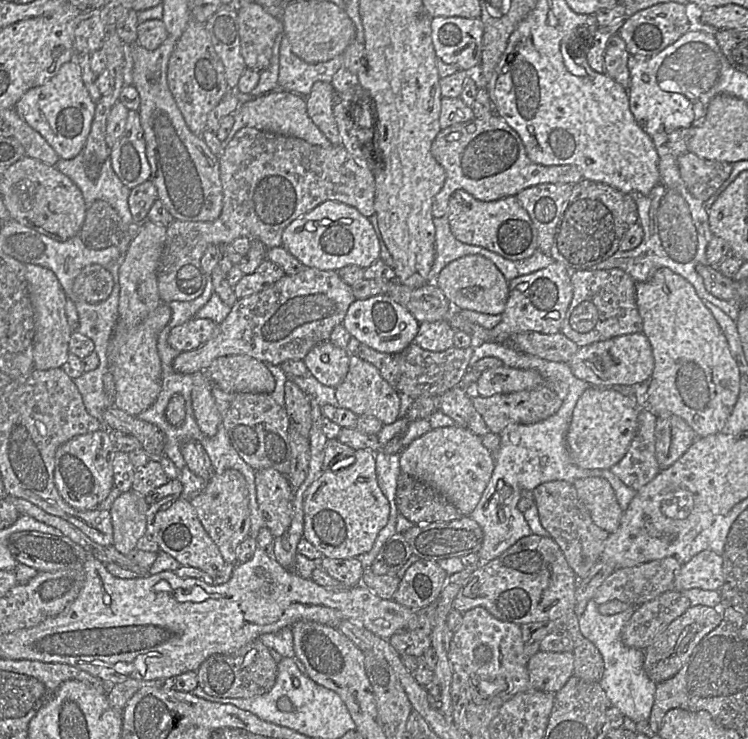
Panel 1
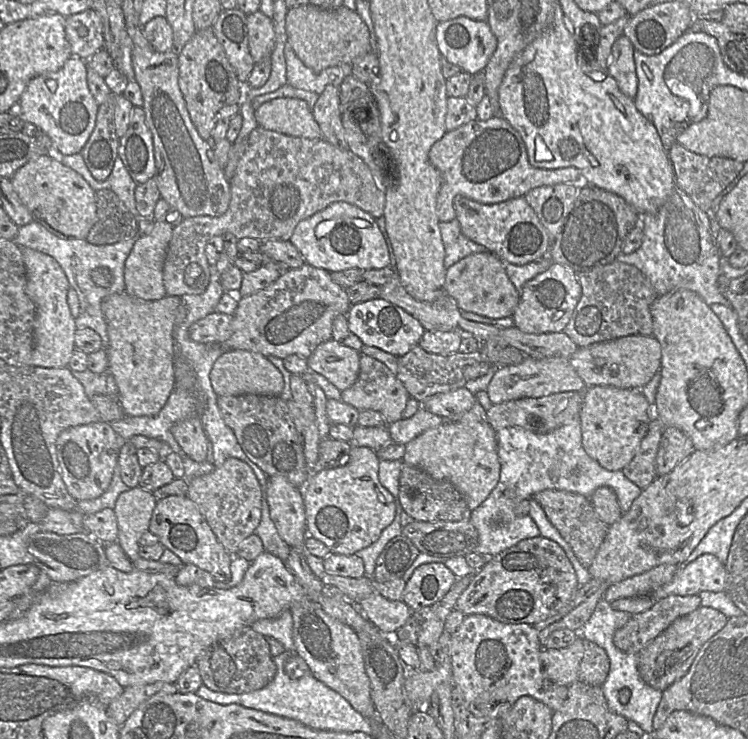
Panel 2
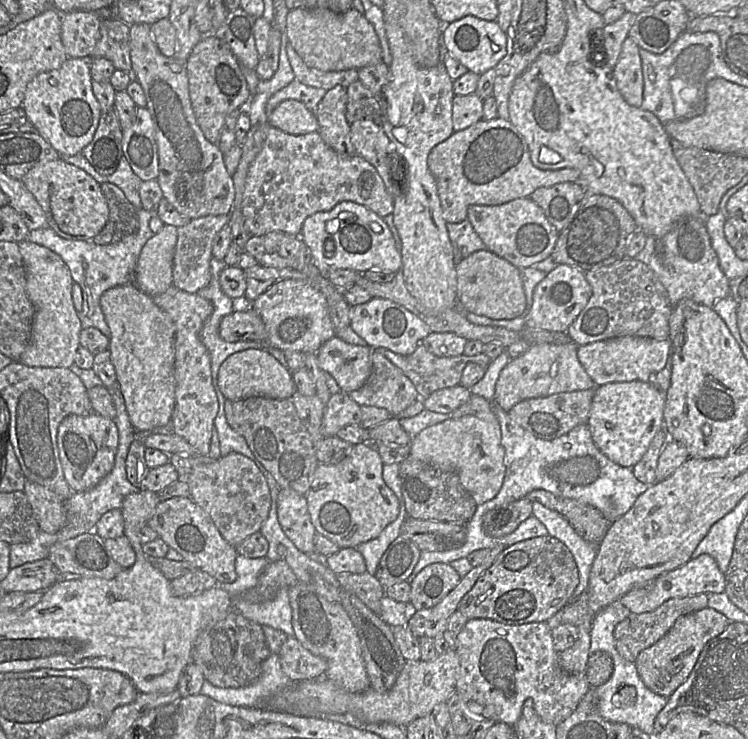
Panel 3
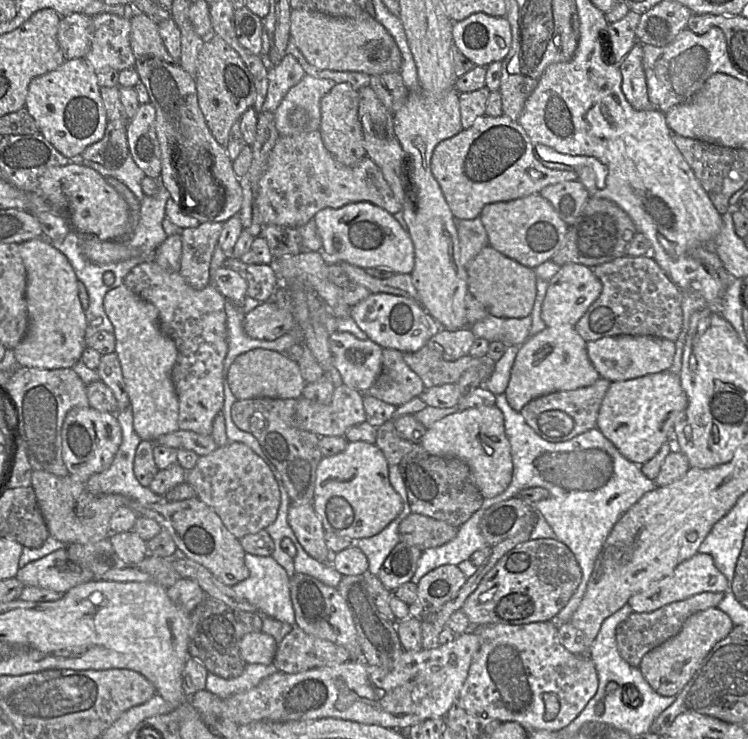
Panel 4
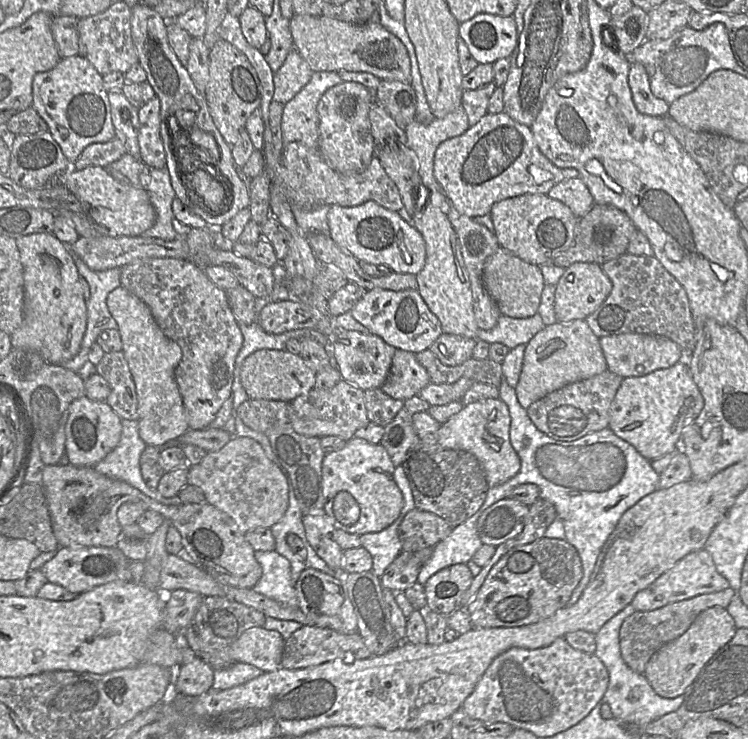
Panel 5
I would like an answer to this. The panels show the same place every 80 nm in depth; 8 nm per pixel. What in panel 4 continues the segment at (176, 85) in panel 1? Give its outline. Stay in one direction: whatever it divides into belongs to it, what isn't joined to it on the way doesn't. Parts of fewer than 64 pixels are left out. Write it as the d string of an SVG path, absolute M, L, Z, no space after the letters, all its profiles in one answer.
M212 35L205 39L197 59L194 75L198 105L213 137L222 145L227 145L232 125L252 108L256 99L254 78L240 58L222 38Z

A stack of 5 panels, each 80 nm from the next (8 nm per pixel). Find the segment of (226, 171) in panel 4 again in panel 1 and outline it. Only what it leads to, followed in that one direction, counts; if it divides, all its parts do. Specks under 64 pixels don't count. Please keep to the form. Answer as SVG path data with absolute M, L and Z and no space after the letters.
M169 35L155 50L148 50L138 43L131 45L134 60L133 85L140 96L138 112L146 144L146 156L151 167L150 180L156 186L158 198L163 202L175 220L214 221L221 214L223 206L219 159L200 136L196 136L191 132L169 90L167 68L176 42L177 39Z

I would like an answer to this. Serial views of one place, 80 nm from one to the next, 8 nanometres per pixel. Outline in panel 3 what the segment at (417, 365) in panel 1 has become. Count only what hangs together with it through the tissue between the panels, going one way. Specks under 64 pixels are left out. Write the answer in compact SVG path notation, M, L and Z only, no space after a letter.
M419 344L410 355L397 354L386 348L375 348L373 351L379 351L395 366L401 369L404 375L408 377L415 386L421 400L424 400L437 390L460 385L462 372L467 364L476 363L487 369L491 362L491 359L483 352L471 356L461 354L453 357L438 357L429 352L421 344Z

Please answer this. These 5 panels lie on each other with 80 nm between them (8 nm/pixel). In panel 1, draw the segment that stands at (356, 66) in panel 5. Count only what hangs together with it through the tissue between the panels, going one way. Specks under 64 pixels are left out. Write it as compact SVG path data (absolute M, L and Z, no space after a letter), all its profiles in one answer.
M297 1L285 4L282 25L292 53L309 64L326 62L341 56L356 35L355 25L345 9L329 1Z

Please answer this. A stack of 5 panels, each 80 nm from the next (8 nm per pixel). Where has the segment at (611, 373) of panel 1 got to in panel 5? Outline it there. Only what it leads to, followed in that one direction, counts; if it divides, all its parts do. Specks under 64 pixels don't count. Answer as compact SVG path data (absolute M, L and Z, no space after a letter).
M624 333L600 338L607 369L623 377L643 376L684 361L684 352L673 340L659 335Z

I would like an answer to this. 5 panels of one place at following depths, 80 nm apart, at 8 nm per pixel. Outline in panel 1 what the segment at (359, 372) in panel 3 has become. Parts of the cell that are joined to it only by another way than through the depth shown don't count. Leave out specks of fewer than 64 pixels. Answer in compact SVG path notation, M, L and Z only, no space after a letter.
M329 340L315 345L304 357L308 373L327 386L336 387L349 370L350 353Z

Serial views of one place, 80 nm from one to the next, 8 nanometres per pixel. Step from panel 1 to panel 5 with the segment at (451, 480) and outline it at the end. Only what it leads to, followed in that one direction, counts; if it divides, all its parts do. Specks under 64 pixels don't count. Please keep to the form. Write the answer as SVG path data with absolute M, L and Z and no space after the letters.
M500 398L484 399L465 406L460 412L441 424L437 444L447 449L473 454L481 463L489 488L501 485L518 473L521 461L511 445L511 418L508 406Z

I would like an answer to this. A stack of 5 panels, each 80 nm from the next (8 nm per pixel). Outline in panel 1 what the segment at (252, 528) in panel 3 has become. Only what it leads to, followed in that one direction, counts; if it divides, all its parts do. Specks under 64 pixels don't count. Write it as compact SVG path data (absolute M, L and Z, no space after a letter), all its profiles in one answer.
M235 469L214 473L203 491L190 503L203 527L215 542L226 564L237 564L237 548L250 534L249 491L243 474Z

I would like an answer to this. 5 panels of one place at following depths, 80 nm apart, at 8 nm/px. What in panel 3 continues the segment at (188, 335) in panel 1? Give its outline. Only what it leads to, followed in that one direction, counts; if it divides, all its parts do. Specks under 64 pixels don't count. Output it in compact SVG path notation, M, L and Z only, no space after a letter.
M254 309L233 312L220 322L219 335L226 342L265 341L265 324Z

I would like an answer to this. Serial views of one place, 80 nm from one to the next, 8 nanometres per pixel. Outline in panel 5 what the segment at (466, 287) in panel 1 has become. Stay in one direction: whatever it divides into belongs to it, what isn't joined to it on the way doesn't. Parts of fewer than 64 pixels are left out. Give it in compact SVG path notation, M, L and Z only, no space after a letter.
M498 247L484 265L482 281L502 315L511 318L528 318L538 313L545 286L540 266L528 263L509 250Z

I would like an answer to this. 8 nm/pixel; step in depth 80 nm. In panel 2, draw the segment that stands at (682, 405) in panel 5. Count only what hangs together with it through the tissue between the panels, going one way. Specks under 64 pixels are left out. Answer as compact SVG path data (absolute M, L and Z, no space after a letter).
M599 385L587 387L579 413L583 448L603 468L622 470L637 453L654 418L653 407L641 389Z

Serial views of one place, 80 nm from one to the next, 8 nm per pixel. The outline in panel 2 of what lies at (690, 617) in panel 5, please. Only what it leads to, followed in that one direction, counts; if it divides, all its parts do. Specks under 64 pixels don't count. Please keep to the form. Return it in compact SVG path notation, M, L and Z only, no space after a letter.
M669 595L657 601L650 609L632 615L614 634L615 646L626 654L639 652L677 618L701 606L699 595Z

